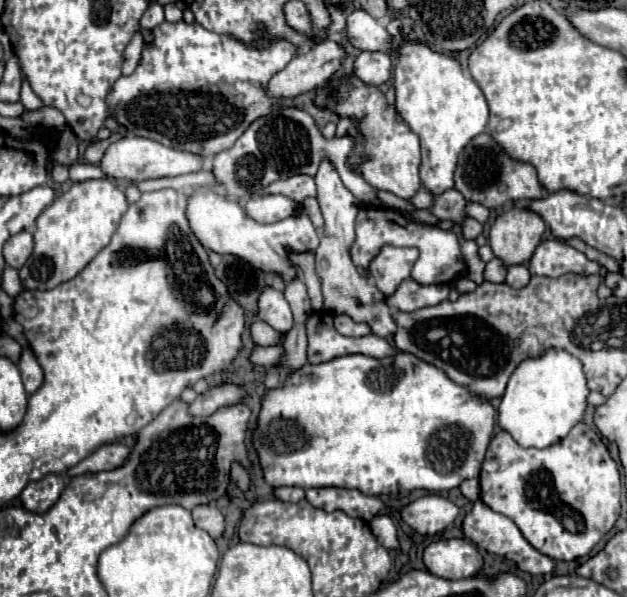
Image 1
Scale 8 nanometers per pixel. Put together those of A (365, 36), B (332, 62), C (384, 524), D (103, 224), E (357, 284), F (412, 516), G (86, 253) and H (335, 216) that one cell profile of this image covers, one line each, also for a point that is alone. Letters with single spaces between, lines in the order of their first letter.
A
B
C
D G
E H
F

